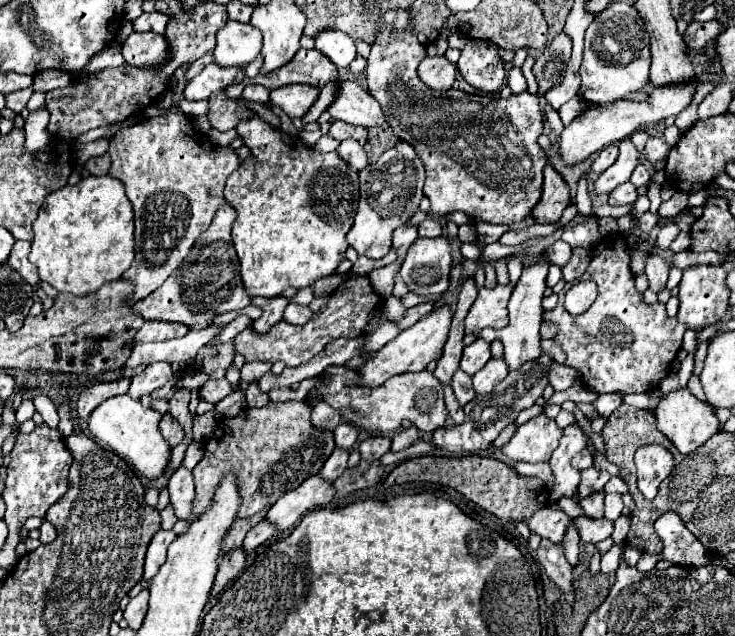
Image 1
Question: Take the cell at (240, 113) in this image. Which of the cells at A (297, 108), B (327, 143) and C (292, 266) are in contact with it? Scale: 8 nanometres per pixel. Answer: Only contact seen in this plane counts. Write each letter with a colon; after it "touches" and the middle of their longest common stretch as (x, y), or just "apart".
A: apart
B: apart
C: touches (244, 119)

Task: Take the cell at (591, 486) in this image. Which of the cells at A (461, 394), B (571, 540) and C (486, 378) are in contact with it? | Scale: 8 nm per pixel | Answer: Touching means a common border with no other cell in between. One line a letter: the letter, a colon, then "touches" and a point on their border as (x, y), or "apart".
A: apart
B: apart
C: apart

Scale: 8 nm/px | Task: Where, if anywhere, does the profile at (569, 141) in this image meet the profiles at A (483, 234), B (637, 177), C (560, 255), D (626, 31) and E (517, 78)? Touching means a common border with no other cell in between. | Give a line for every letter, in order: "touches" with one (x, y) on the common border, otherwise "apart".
A: apart
B: apart
C: apart
D: touches (611, 101)
E: apart

